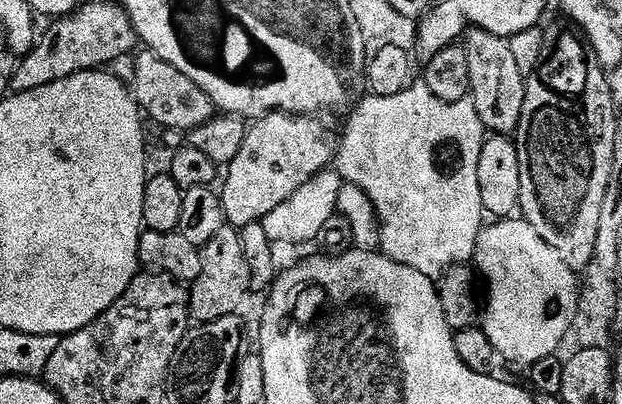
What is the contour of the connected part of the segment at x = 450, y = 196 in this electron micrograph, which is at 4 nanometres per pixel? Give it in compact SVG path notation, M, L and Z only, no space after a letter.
M413 83L397 95L364 96L347 119L347 125L351 130L344 137L342 134L338 138L333 169L346 184L361 187L361 191L365 191L365 195L369 195L379 216L379 249L381 252L389 259L393 259L405 267L413 267L413 271L421 271L421 275L432 279L442 277L446 269L452 269L454 265L468 264L474 258L479 233L485 228L485 220L483 221L485 210L481 203L481 183L477 183L477 163L481 163L481 147L485 140L485 130L477 115L474 101L468 99L445 103L429 91L427 84Z

